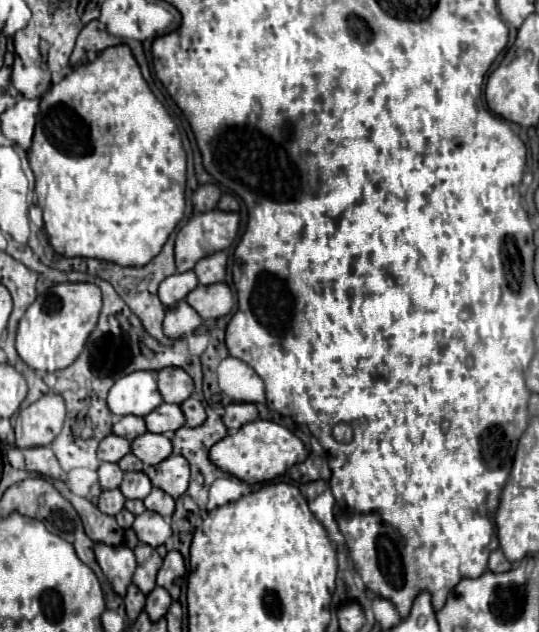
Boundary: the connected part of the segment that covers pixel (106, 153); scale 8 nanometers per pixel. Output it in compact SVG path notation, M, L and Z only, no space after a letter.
M117 45L117 47L109 47L109 49L101 51L95 61L75 67L69 75L65 75L57 85L53 85L41 97L33 145L27 153L27 157L29 157L29 165L33 169L33 175L35 175L35 195L37 195L37 205L43 209L45 231L49 235L53 249L59 255L93 257L99 261L141 267L143 263L149 263L161 251L163 243L169 239L169 235L173 233L173 229L177 227L177 223L183 217L183 211L185 211L185 151L181 147L181 135L179 135L173 119L169 117L167 109L151 93L149 85L145 83L141 71L139 71L135 57L127 45Z

